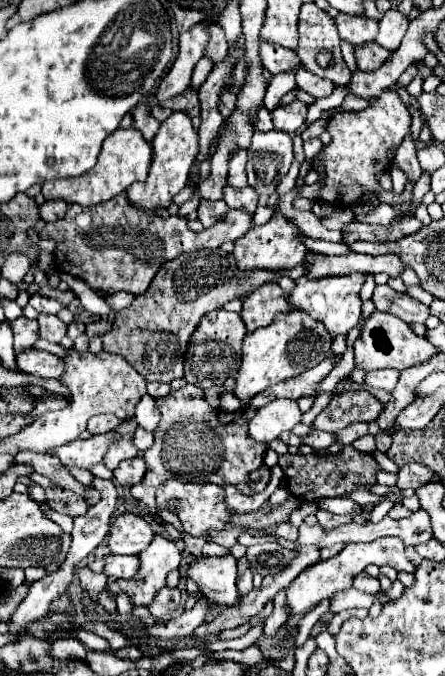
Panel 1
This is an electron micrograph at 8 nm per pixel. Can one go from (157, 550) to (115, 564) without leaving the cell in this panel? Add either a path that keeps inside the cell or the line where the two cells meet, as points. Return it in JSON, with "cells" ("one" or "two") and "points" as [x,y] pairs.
{"cells":"two","points":[[118,579],[128,580],[134,577],[134,575],[138,572],[140,566],[140,560],[138,556]]}

